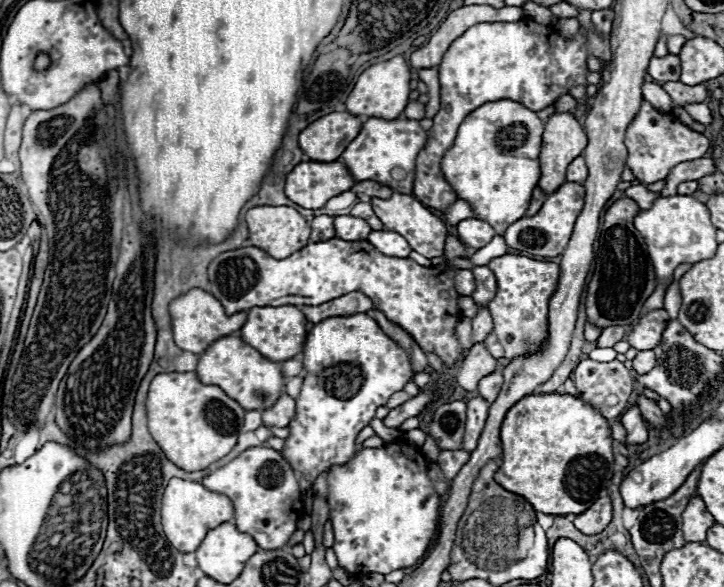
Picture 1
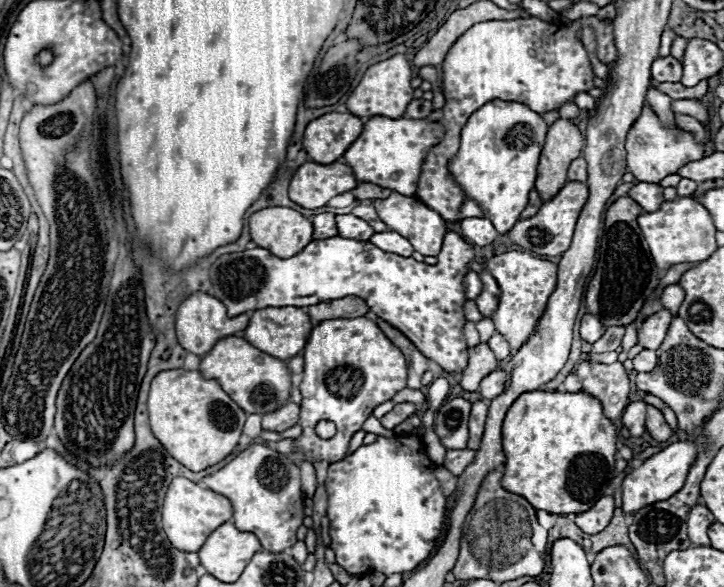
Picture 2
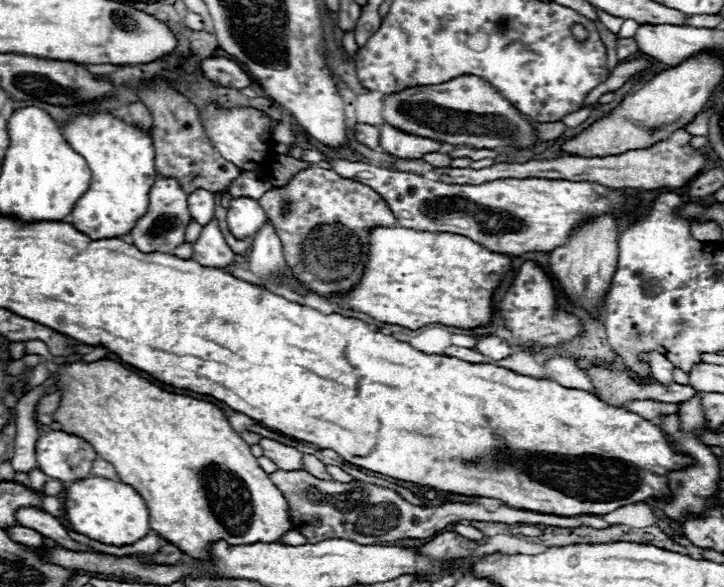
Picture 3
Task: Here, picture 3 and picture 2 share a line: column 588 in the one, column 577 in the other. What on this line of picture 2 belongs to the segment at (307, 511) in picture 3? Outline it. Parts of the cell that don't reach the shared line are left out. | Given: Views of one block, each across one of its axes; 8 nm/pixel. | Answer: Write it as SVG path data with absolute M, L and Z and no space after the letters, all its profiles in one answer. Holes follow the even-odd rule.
M602 496L590 510L578 514L574 522L576 522L576 526L582 532L586 532L586 534L598 534L612 520L612 512L614 512L614 498L612 496Z

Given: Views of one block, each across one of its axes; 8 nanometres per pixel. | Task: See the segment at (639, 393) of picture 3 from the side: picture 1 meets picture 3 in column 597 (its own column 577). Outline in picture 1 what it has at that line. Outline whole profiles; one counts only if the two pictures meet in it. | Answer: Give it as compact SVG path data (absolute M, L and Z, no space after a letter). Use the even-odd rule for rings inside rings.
M582 360L572 374L578 398L600 410L606 420L618 420L632 394L632 376L622 362Z

